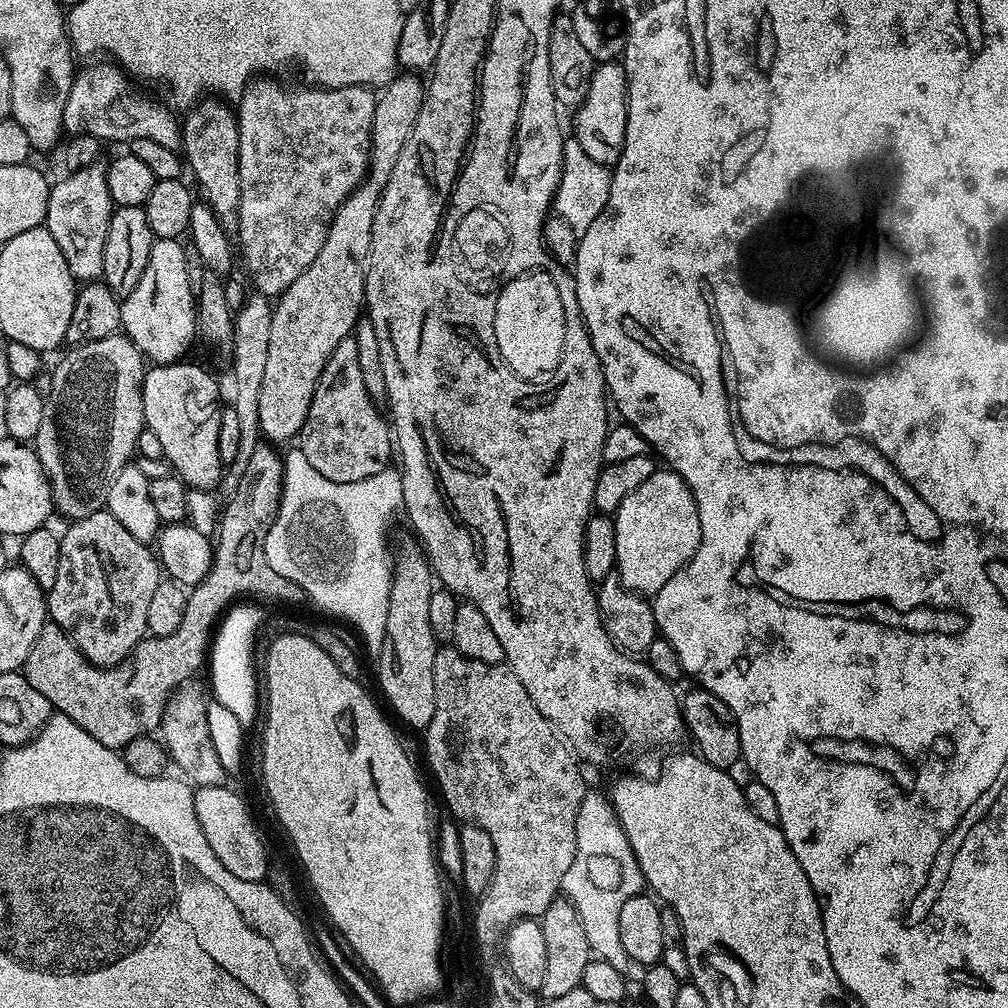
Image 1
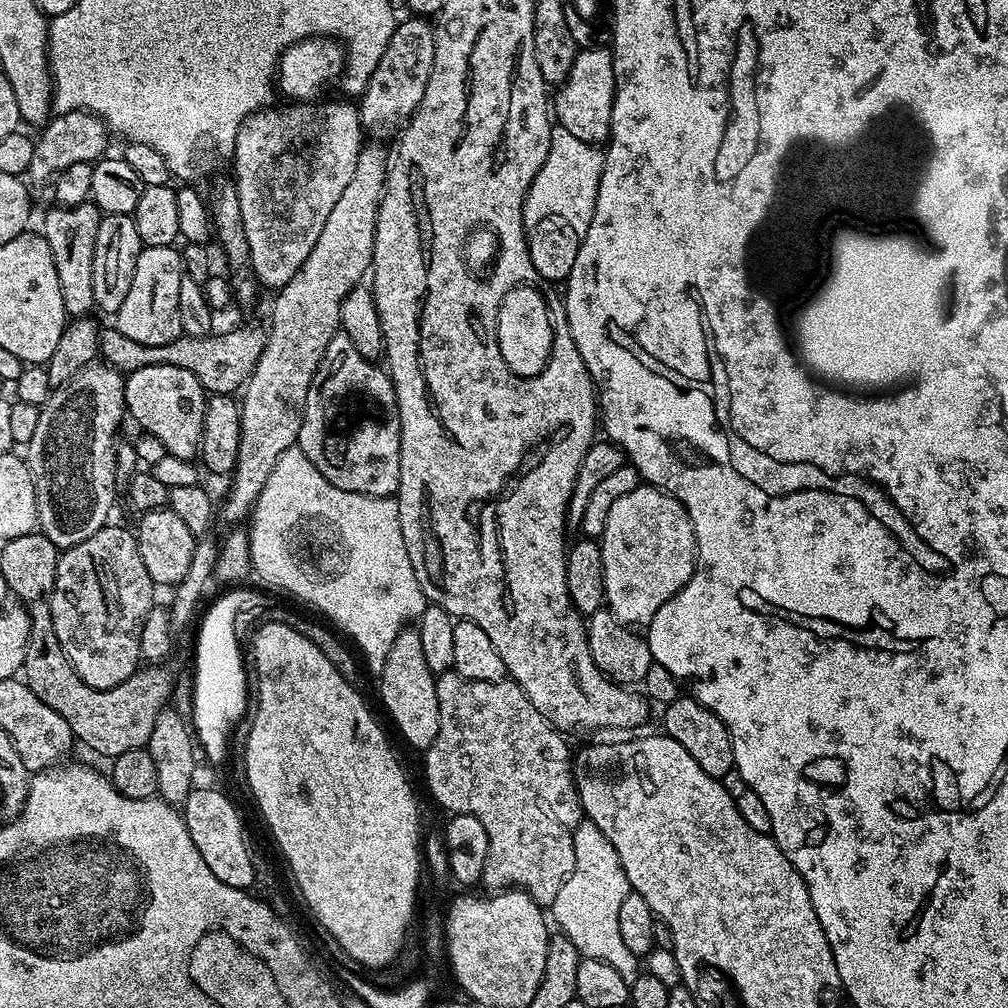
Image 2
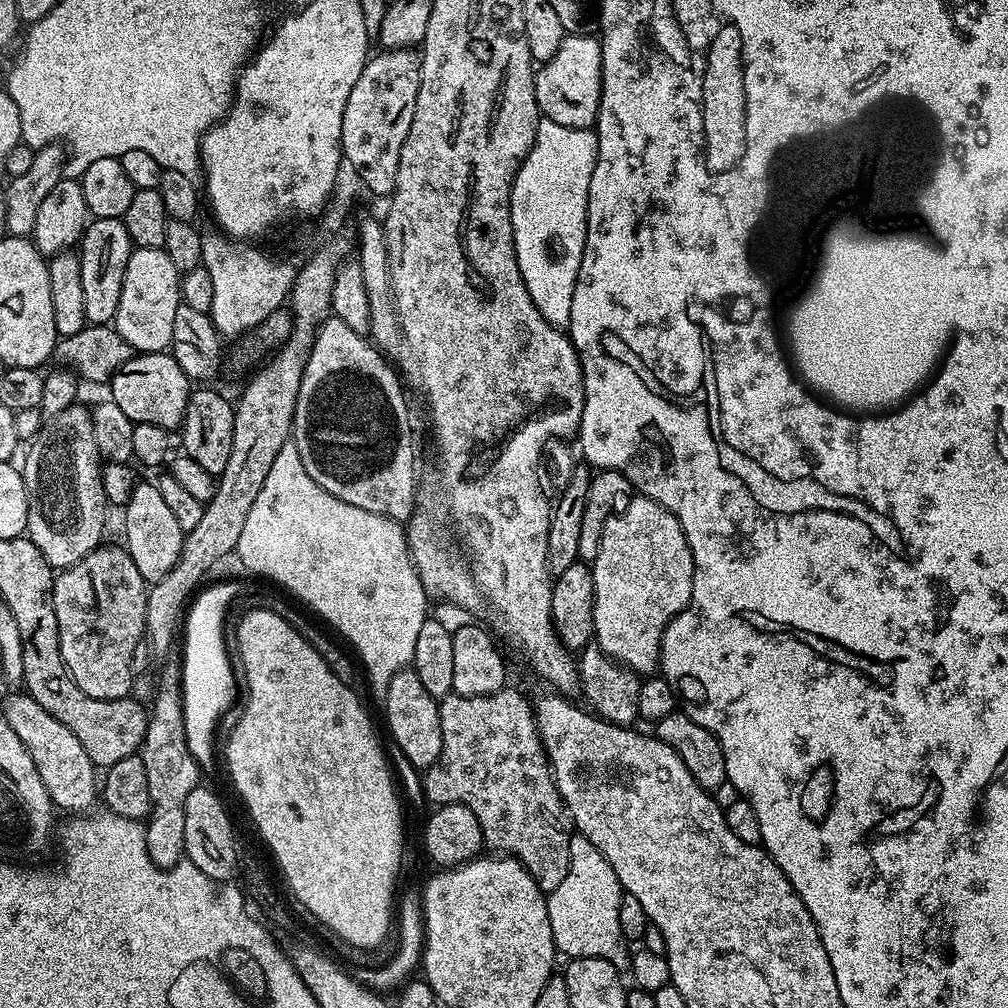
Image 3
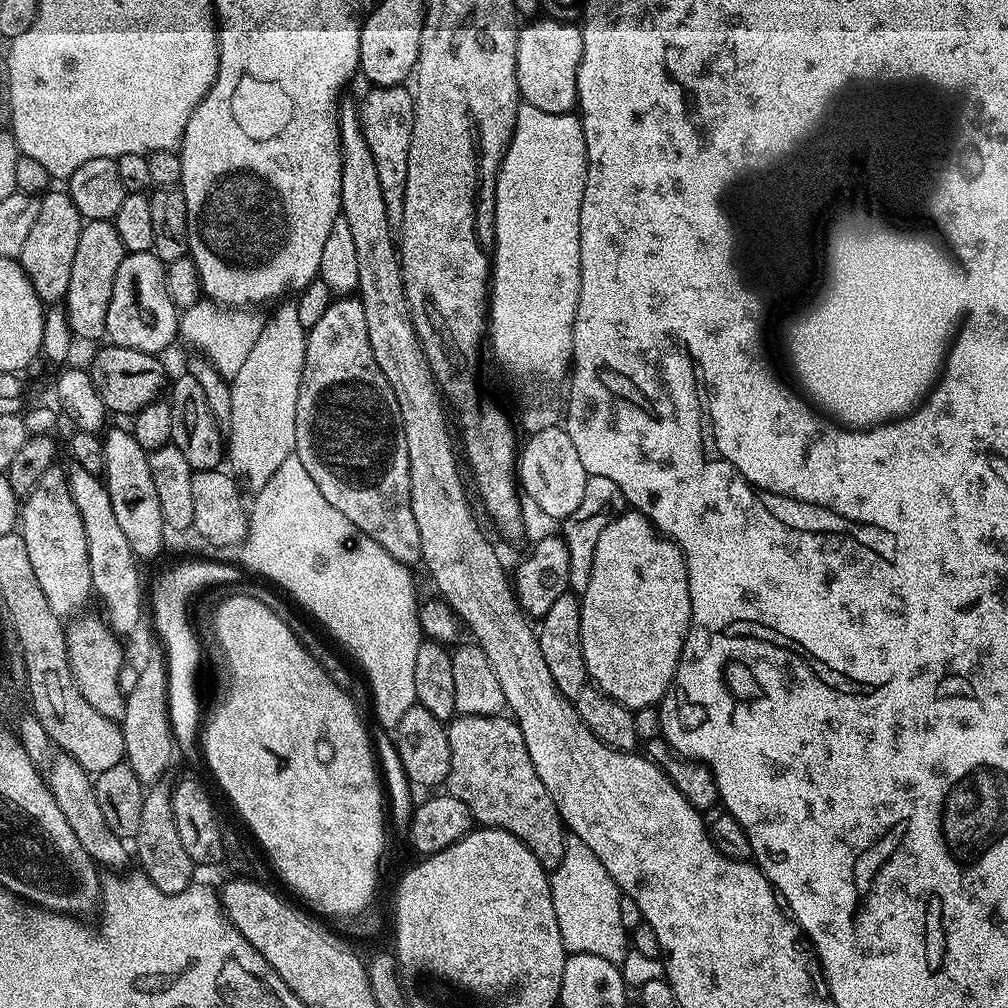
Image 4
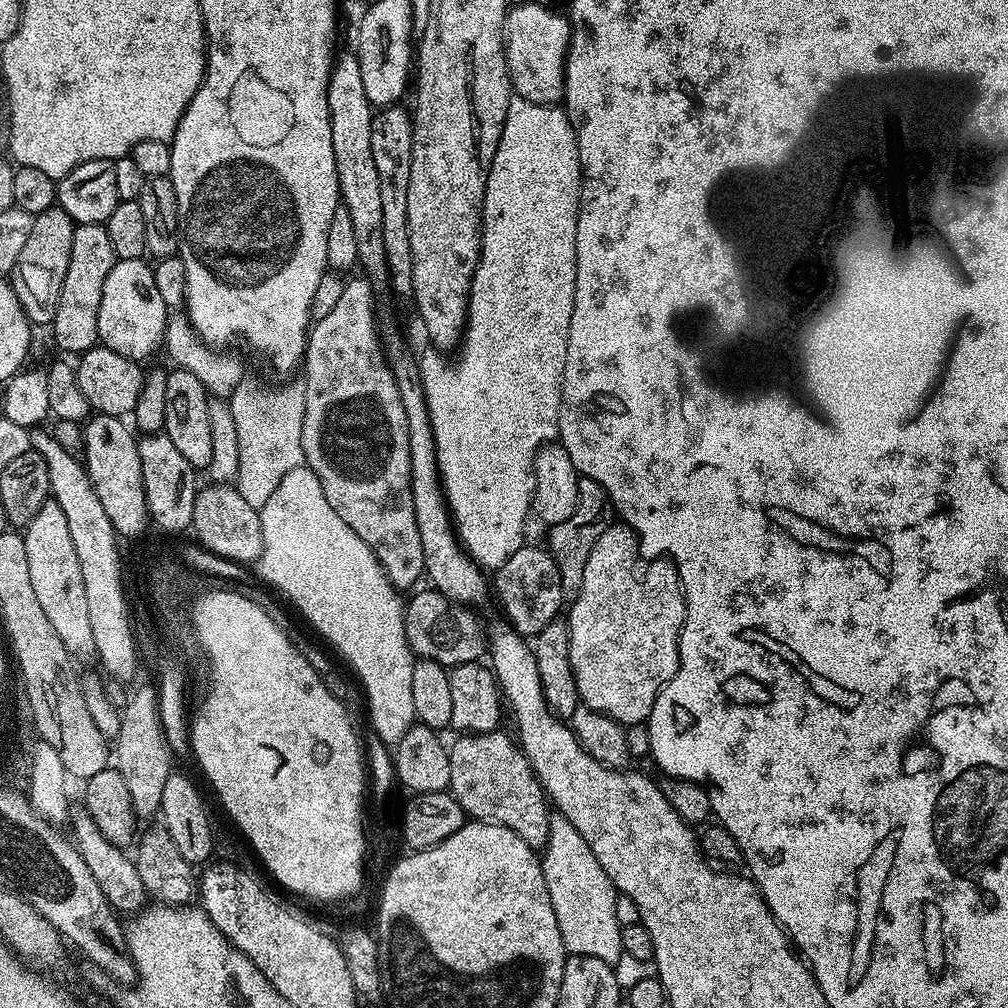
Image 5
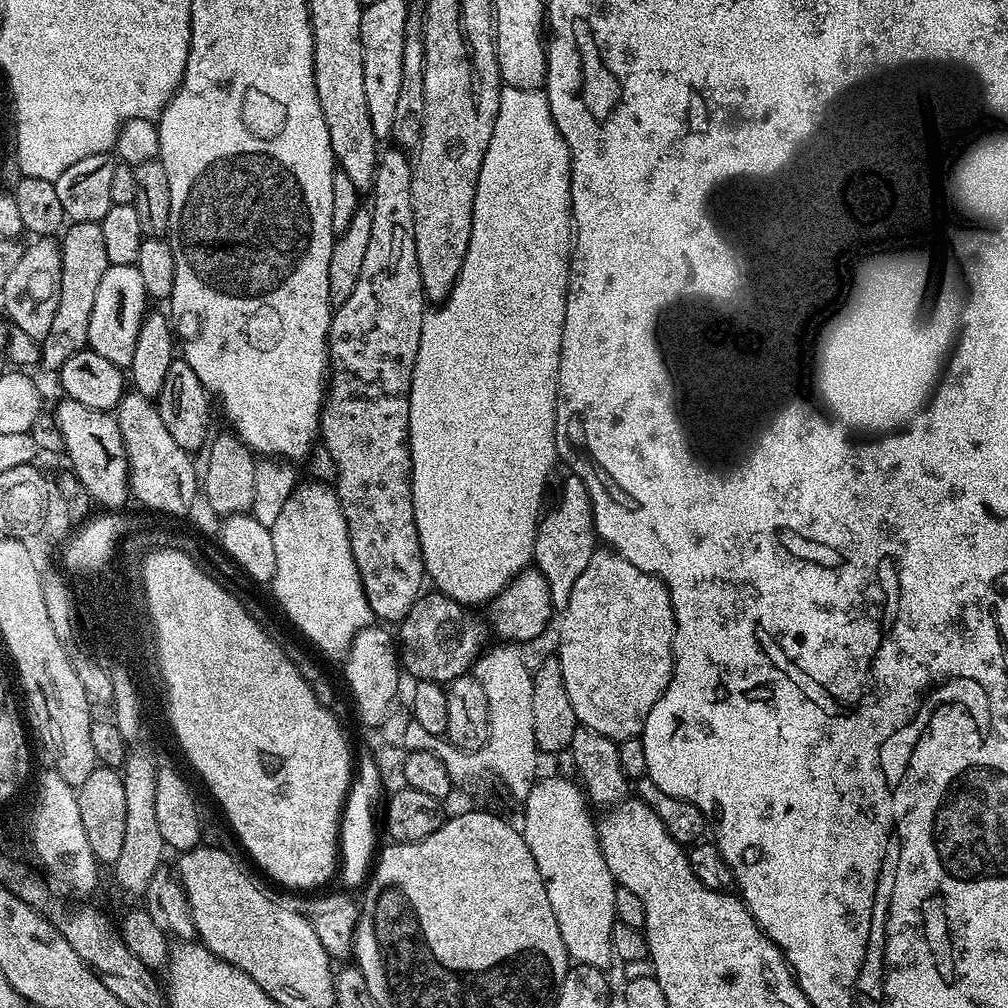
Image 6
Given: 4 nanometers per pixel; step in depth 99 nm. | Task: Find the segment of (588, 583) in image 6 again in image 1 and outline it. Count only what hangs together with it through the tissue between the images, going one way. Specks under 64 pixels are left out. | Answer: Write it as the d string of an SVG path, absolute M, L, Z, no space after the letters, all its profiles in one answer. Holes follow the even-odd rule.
M657 470L642 482L632 493L626 494L614 513L614 550L616 551L615 575L631 592L638 592L645 598L655 596L678 570L682 570L694 558L702 538L702 526L698 518L698 502L694 502L694 494L690 486L676 472Z

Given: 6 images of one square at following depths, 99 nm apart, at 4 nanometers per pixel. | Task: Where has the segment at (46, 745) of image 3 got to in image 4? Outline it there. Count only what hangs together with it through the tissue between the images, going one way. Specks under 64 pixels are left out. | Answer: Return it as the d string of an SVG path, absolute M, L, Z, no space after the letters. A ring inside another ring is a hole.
M65 754L53 755L47 768L48 789L54 794L54 802L58 802L58 810L62 810L66 822L70 822L70 830L74 830L78 842L82 842L82 850L86 850L86 854L99 865L125 865L127 863L125 841L113 834L110 826L106 826L106 817L102 815L102 809L98 807L96 786L90 773L80 766L72 756Z

